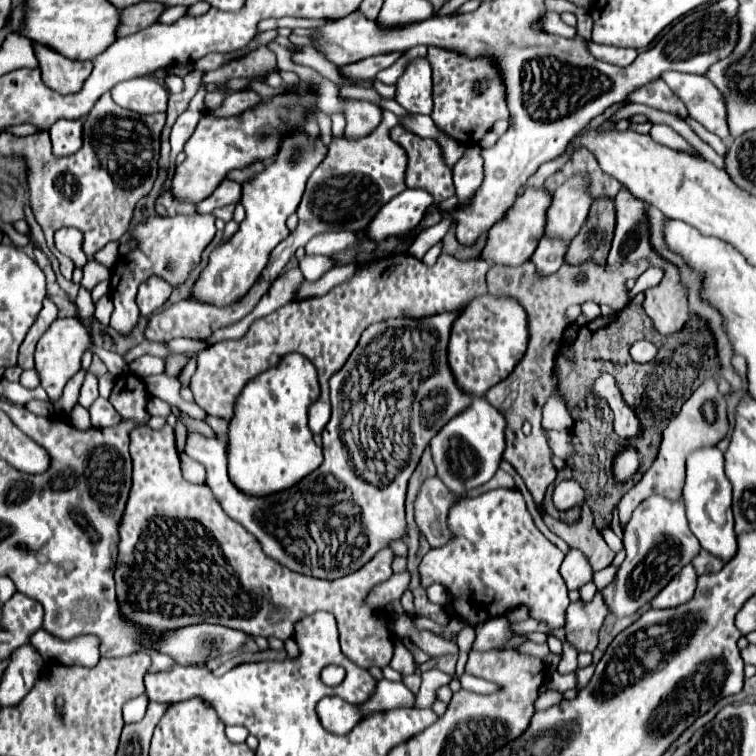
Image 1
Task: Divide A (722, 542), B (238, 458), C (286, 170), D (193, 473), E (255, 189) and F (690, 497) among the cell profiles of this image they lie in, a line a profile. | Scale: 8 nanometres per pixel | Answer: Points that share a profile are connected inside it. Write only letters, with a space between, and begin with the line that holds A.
A F
B
C E
D

